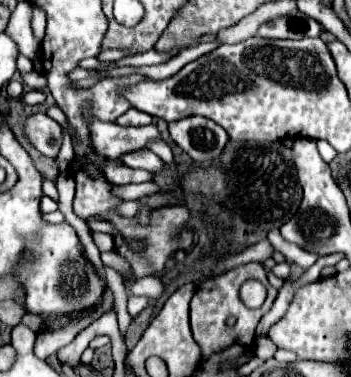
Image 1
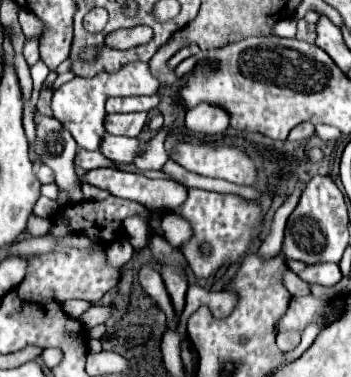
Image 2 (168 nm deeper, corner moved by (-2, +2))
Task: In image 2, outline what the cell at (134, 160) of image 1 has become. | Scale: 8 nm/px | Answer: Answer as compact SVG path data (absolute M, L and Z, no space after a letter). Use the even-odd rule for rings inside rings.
M106 134L106 138L102 138L102 146L98 150L106 154L106 158L116 162L132 162L134 156L142 152L138 138L112 136L112 134Z

